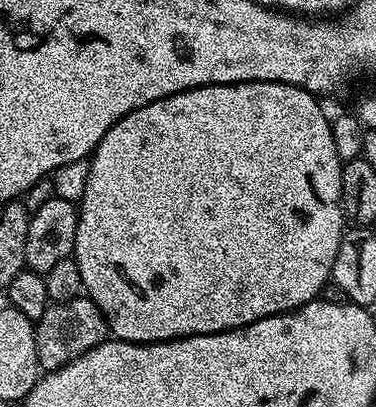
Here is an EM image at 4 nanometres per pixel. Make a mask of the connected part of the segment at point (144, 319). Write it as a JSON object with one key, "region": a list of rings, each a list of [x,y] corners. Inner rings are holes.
{"region":[[[211,83],[208,87],[190,87],[188,91],[182,91],[176,95],[170,95],[164,99],[153,101],[125,117],[121,117],[101,137],[101,141],[89,156],[91,168],[89,177],[85,181],[85,193],[77,204],[79,220],[77,221],[77,237],[75,238],[75,250],[73,258],[81,269],[81,281],[86,298],[93,300],[97,309],[107,322],[108,332],[116,339],[124,339],[130,343],[163,343],[166,339],[181,339],[184,335],[212,335],[218,331],[232,331],[238,327],[249,325],[253,321],[261,321],[265,317],[280,315],[286,311],[295,311],[301,305],[312,303],[320,298],[323,288],[328,285],[333,269],[333,261],[337,257],[337,249],[341,245],[341,237],[345,230],[343,218],[343,206],[339,203],[341,197],[341,173],[344,160],[337,157],[337,148],[333,146],[333,133],[331,132],[331,119],[323,112],[323,107],[318,98],[306,91],[303,87],[294,87],[288,83]]]}

